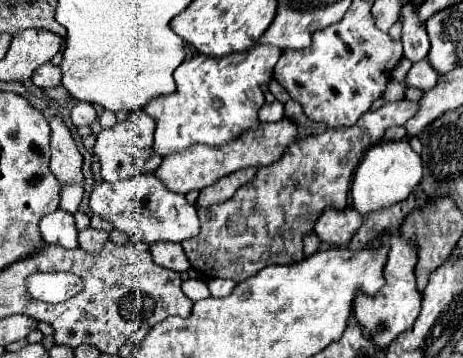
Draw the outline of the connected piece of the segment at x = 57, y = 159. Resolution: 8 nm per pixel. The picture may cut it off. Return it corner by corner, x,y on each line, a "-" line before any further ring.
60,117
50,121
52,127
52,157
50,171
60,181
60,185
82,181
82,155

